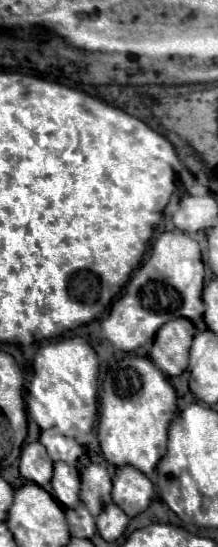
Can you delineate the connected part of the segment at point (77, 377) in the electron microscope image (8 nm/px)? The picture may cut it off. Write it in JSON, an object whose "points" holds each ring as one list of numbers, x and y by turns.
{"points":[[61,339,43,345,35,355,35,377,27,389,27,411,41,429,55,427,67,437,89,433,97,415,99,361,93,347,81,339]]}

